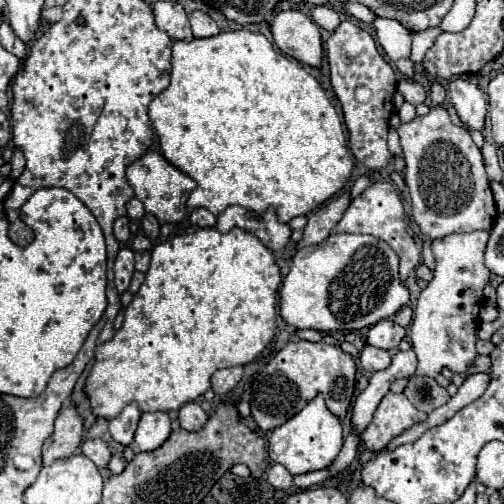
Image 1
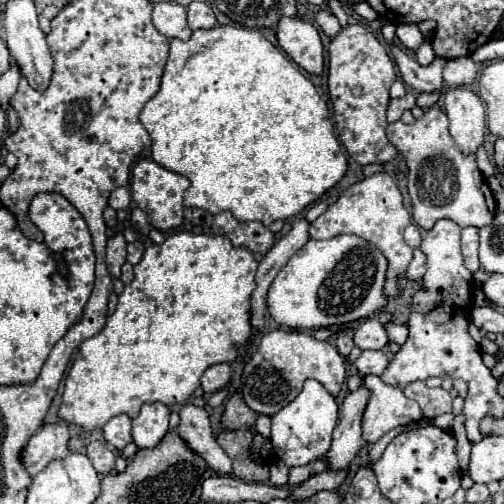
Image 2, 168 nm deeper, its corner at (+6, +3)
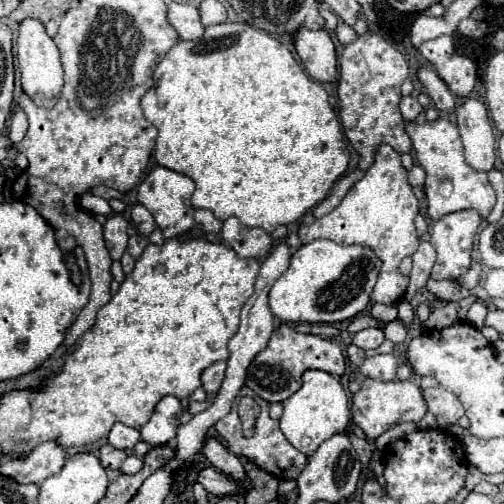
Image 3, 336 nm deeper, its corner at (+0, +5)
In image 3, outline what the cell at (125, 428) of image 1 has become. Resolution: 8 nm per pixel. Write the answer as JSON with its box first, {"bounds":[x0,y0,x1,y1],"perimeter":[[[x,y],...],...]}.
{"bounds":[108,422,140,450],"perimeter":[[[116,422],[112,426],[112,430],[108,432],[108,444],[114,446],[114,448],[132,450],[138,440],[140,440],[140,432],[136,428],[130,428],[130,426],[122,424],[122,422]]]}

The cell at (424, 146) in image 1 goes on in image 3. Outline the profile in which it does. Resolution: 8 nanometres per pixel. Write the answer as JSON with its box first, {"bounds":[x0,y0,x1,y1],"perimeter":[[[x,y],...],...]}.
{"bounds":[406,118,496,220],"perimeter":[[[438,118],[436,122],[426,124],[410,122],[406,124],[406,132],[412,138],[418,164],[426,170],[424,192],[428,200],[428,216],[432,220],[440,220],[446,214],[474,208],[482,214],[482,218],[486,218],[496,204],[496,192],[484,172],[478,172],[466,164],[458,126],[446,118]]]}

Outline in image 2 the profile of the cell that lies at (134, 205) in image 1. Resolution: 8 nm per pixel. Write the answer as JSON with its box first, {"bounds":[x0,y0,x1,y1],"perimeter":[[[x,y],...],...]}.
{"bounds":[110,188,132,210],"perimeter":[[[116,188],[112,194],[110,194],[110,206],[114,210],[130,210],[130,202],[132,202],[132,196],[130,196],[130,190],[128,188]]]}

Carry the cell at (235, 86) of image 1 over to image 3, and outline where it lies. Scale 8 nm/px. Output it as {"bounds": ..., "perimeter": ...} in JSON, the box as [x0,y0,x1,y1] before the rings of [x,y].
{"bounds":[140,22,350,234],"perimeter":[[[224,22],[216,26],[208,26],[204,32],[204,38],[200,42],[186,42],[180,40],[158,64],[154,70],[154,86],[142,96],[140,100],[142,112],[146,120],[150,120],[158,128],[158,138],[156,138],[156,148],[154,148],[154,158],[158,166],[164,166],[168,170],[180,172],[188,178],[194,180],[196,190],[192,194],[192,206],[194,208],[206,208],[210,210],[218,220],[224,222],[224,218],[236,216],[244,226],[248,228],[264,228],[268,234],[272,234],[280,225],[288,225],[300,220],[312,206],[322,202],[336,180],[346,172],[350,152],[348,144],[342,132],[341,124],[336,118],[336,112],[328,104],[328,94],[320,82],[312,80],[302,66],[294,60],[290,50],[282,46],[276,38],[266,34],[264,30],[252,28],[248,24],[236,24],[236,22]]]}

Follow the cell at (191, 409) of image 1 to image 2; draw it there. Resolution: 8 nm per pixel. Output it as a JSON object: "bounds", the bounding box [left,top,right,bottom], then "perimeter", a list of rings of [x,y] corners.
{"bounds":[178,404,232,474],"perimeter":[[[184,404],[180,410],[180,424],[178,424],[178,434],[180,438],[186,440],[186,444],[198,452],[208,466],[216,474],[230,474],[232,472],[232,462],[226,456],[226,452],[216,444],[208,412],[204,408],[198,408],[194,404]]]}

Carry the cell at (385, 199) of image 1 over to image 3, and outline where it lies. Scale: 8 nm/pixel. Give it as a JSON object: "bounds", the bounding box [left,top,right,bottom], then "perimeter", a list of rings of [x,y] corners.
{"bounds":[298,144,420,304],"perimeter":[[[380,144],[374,154],[374,164],[366,170],[364,178],[348,190],[340,206],[330,214],[314,220],[314,224],[302,226],[298,230],[298,236],[302,242],[328,238],[336,244],[358,244],[374,250],[374,254],[382,260],[382,268],[372,290],[372,300],[380,304],[392,304],[404,296],[408,286],[408,276],[400,274],[398,264],[406,256],[412,256],[418,248],[418,234],[414,228],[414,216],[418,214],[418,210],[420,206],[412,192],[412,186],[408,184],[408,172],[402,166],[400,154],[392,150],[392,146]]]}

